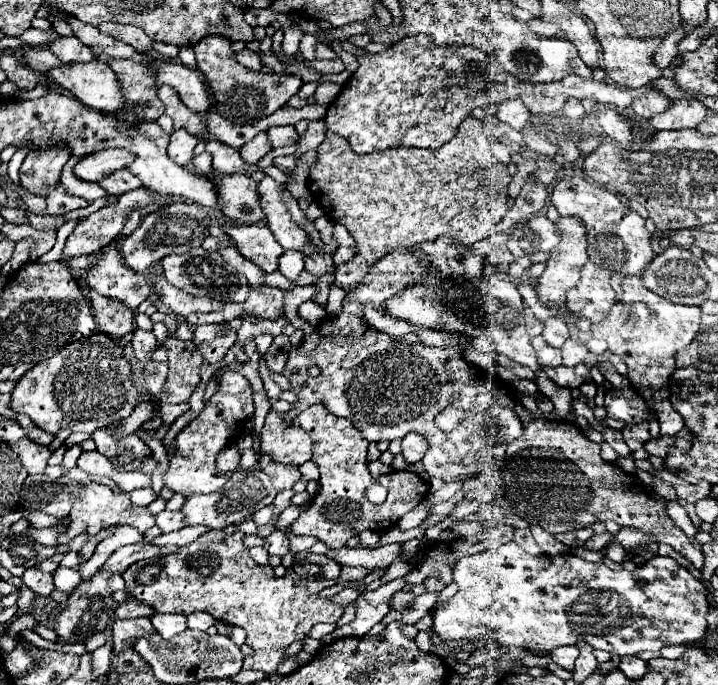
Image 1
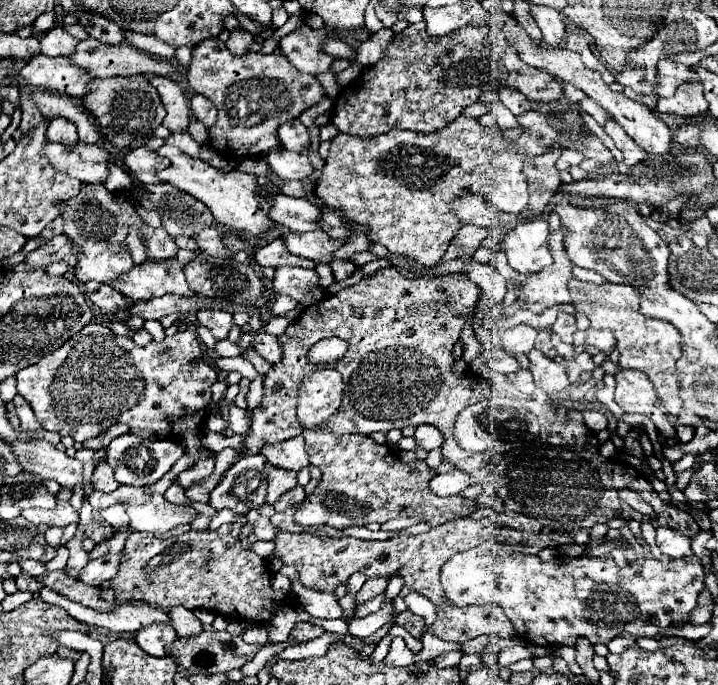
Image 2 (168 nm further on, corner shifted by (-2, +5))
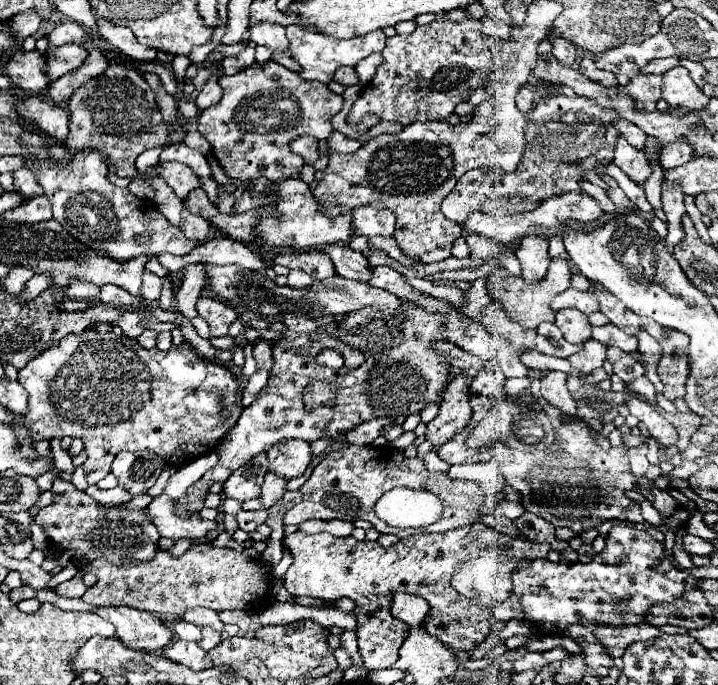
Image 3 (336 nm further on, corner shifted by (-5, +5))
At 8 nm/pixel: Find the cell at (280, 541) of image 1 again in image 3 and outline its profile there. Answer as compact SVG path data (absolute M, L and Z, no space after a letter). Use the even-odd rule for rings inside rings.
M258 509L258 511L240 511L240 513L236 515L236 521L238 521L238 527L240 527L242 531L252 533L252 531L256 531L258 525L264 523L266 515L268 515L266 509Z

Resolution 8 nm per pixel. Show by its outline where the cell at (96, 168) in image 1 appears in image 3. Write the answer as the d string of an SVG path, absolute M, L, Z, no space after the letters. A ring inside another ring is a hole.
M176 161L158 163L156 171L160 177L164 177L164 181L176 191L176 195L180 199L186 199L190 195L190 191L194 191L194 189L202 189L200 177L192 169L188 169L188 165L182 165Z

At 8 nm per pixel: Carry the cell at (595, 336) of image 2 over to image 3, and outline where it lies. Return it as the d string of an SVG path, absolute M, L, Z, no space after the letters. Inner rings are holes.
M604 325L604 327L592 327L592 339L604 343L604 345L614 345L626 353L636 353L638 351L638 339L620 331L614 325Z

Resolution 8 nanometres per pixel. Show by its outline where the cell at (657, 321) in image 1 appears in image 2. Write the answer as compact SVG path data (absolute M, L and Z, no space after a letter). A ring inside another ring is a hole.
M571 279L569 291L573 297L573 307L579 313L585 313L591 321L593 329L609 329L617 337L617 349L621 353L619 365L623 369L641 369L649 375L653 385L657 387L659 399L667 413L677 415L681 411L681 399L679 399L679 385L675 377L675 361L683 355L681 349L681 333L661 319L645 317L639 311L639 299L641 293L633 289L631 285L617 285L617 283L603 283L593 285L587 281Z

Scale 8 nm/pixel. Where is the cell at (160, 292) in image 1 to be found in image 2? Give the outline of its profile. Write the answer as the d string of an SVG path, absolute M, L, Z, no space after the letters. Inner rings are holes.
M179 249L175 258L164 261L145 261L133 267L127 275L123 275L111 285L123 295L131 299L143 299L143 301L161 297L165 293L193 295L193 291L185 281L182 268L198 254L198 251Z

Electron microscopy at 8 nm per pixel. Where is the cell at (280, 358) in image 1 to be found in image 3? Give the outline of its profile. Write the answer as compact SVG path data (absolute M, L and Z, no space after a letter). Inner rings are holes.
M262 339L258 345L254 345L254 359L256 359L258 369L266 369L266 371L270 371L270 369L272 369L274 359L272 359L272 351L270 351L268 341L264 341L264 339Z

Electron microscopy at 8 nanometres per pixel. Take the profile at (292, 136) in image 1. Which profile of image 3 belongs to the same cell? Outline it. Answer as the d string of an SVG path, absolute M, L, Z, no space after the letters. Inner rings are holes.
M302 135L296 141L290 143L290 149L298 155L302 155L306 159L306 163L314 163L320 155L318 155L318 141L314 137Z

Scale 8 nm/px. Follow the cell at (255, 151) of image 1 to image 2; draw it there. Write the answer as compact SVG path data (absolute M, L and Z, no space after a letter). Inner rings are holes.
M311 145L305 149L305 153L293 153L293 151L279 147L279 149L273 149L263 155L263 159L269 163L271 171L285 181L291 181L291 179L303 181L307 175L311 175L313 165L311 165L309 157L311 157Z

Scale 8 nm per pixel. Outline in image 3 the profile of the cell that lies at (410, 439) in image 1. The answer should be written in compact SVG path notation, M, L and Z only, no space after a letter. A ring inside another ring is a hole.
M458 375L454 381L450 381L444 393L446 395L440 403L440 411L426 429L426 439L436 447L442 447L446 441L450 441L472 417L472 409L468 405L470 393L468 385L464 383L464 375Z

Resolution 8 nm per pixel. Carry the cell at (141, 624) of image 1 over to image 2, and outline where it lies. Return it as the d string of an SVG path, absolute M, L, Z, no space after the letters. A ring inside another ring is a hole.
M151 623L147 627L137 629L133 633L133 639L145 653L163 657L163 655L167 655L165 645L171 645L177 639L177 635L175 635L173 627L169 627L167 623Z

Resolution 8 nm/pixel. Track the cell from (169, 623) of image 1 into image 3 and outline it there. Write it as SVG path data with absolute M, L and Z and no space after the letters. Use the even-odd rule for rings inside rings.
M200 627L200 631L202 631L200 647L204 651L212 651L216 645L220 645L220 633L218 631L212 631L210 627Z

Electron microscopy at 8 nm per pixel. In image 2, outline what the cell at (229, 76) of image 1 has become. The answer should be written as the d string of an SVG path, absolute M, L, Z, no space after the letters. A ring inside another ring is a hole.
M205 39L193 49L193 61L187 73L187 83L195 93L205 95L219 111L217 123L209 129L211 147L233 159L263 155L279 145L277 127L299 117L301 111L319 103L325 93L313 75L293 69L285 55L231 55L219 39Z

